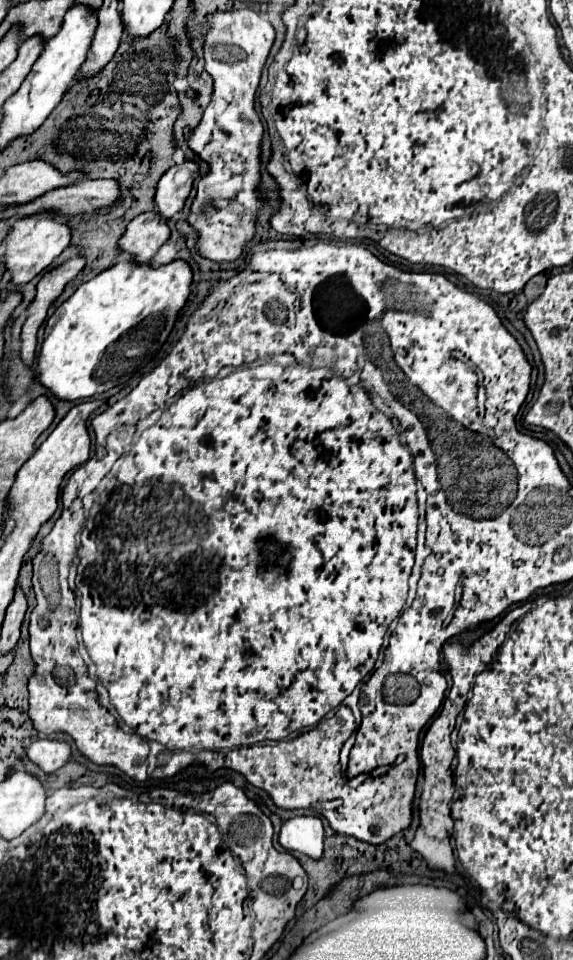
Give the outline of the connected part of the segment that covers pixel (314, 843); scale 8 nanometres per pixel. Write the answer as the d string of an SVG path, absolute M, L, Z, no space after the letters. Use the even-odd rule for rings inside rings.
M292 817L284 821L278 841L288 851L300 851L312 859L320 859L324 849L322 821L318 817Z

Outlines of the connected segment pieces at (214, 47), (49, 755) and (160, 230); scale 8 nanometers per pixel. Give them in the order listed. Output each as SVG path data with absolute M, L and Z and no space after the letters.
M248 7L218 11L208 17L202 51L204 71L212 77L214 89L210 105L200 123L192 129L188 149L192 149L198 159L206 161L210 169L198 181L198 193L186 221L198 233L196 251L210 261L234 261L254 235L256 213L262 207L256 187L260 181L258 157L264 131L254 111L254 95L274 37L274 27Z
M38 739L26 749L26 757L36 763L44 773L58 771L70 757L70 745L66 741L50 741Z
M150 211L144 215L138 215L124 231L124 235L118 241L118 249L132 255L134 261L148 263L152 255L166 243L170 237L170 229L164 221L160 221L160 215Z

